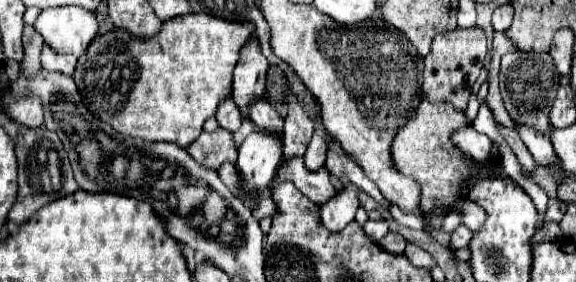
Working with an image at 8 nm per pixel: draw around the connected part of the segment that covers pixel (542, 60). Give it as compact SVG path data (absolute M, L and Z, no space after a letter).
M512 52L502 56L502 70L500 70L500 92L504 106L510 114L510 118L518 124L530 124L538 128L540 132L550 132L550 104L554 102L554 96L560 86L560 74L554 68L554 62L550 54L522 54Z

